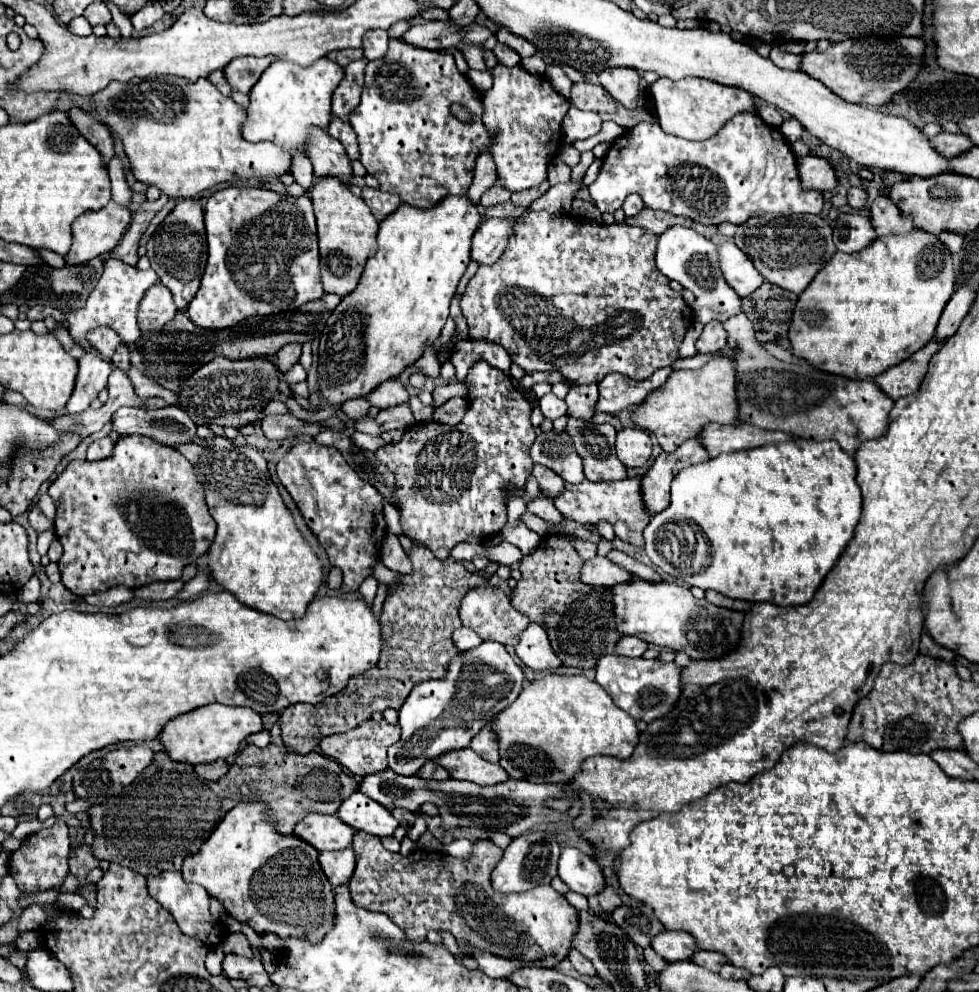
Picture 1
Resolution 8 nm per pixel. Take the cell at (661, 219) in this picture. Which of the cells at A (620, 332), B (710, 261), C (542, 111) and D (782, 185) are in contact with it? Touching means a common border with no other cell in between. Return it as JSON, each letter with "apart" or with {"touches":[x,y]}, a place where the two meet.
{"A":{"touches":[641,227]},"B":{"touches":[674,226]},"C":"apart","D":{"touches":[669,212]}}

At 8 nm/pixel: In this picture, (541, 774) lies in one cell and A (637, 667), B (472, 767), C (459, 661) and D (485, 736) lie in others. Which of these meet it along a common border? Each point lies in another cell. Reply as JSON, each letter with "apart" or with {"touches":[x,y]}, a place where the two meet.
{"A":{"touches":[613,701]},"B":{"touches":[503,769]},"C":{"touches":[508,705]},"D":{"touches":[497,741]}}

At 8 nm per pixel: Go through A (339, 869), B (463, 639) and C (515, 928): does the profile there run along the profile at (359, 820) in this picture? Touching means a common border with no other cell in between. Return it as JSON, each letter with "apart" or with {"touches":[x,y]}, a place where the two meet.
{"A":"apart","B":"apart","C":{"touches":[368,833]}}

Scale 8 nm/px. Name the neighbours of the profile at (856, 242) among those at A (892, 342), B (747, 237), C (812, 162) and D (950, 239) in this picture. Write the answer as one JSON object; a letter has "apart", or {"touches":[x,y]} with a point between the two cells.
{"A":{"touches":[857,251]},"B":{"touches":[832,238]},"C":"apart","D":"apart"}

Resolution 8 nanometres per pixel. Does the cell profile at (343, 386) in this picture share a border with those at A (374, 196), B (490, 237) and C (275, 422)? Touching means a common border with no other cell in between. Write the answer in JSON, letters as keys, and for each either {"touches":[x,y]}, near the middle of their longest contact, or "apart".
{"A":{"touches":[391,213]},"B":{"touches":[471,241]},"C":"apart"}

